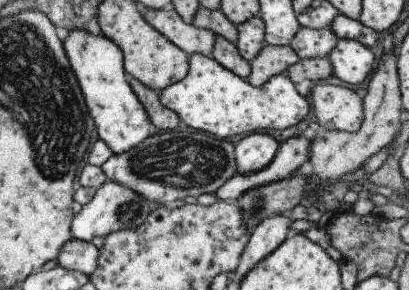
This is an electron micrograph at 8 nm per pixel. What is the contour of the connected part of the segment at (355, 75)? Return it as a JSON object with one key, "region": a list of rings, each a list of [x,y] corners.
{"region":[[[351,39],[339,40],[337,47],[329,53],[327,59],[334,69],[334,75],[349,85],[359,85],[374,72],[373,53],[369,48]]]}

